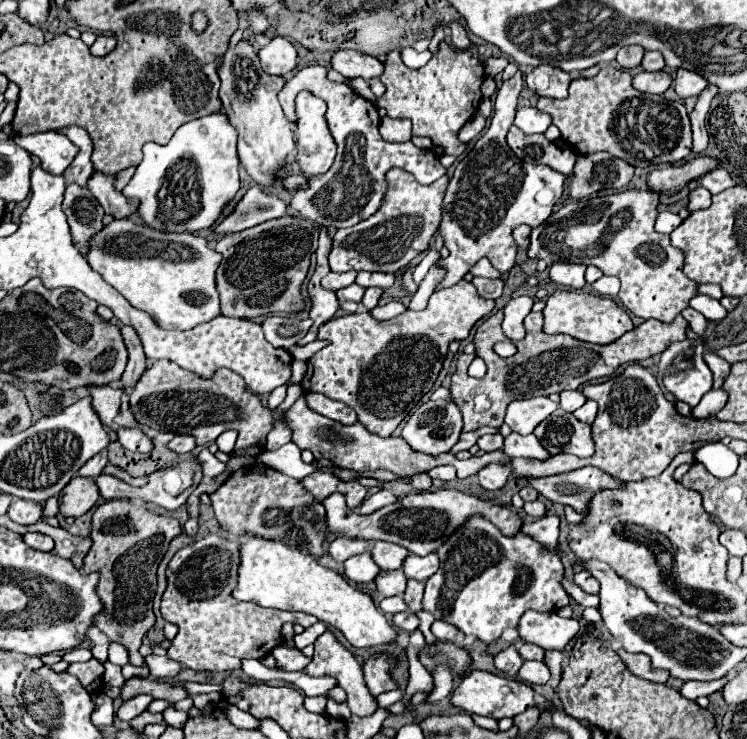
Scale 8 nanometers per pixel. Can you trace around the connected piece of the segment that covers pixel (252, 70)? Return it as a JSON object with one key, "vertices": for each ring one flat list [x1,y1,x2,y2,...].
{"vertices":[[245,38,239,40,237,46,227,48,217,72,221,80,219,98,231,124,235,124,235,128,239,130,241,164,247,168,249,176,259,186,267,188,269,184,273,184,275,172,279,172,285,166,285,158,295,146,291,122,285,118,277,100,279,90,285,86,285,78,263,72,253,44]]}

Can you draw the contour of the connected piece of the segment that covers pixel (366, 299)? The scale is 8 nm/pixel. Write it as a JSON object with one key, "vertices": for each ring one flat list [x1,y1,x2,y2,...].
{"vertices":[[367,288,367,290,365,290,365,296,363,296,363,300,361,300,363,306,365,306,367,310,373,310,373,308,377,306,381,294,383,294,383,288]]}

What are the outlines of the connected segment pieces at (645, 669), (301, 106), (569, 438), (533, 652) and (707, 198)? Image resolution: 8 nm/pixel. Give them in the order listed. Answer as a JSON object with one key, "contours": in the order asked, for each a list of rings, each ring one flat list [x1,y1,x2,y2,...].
{"contours":[[[619,650,619,656,623,658,623,662,627,664,627,668,639,676,639,678,645,678,649,682,667,682,667,672,663,670,655,670,651,668,651,660,645,656,645,654,629,654,629,652,623,652]],[[309,92,297,96,297,164,307,176,323,174,335,160,335,142,325,122,325,104]],[[561,408,547,416,533,430,533,434,551,456,567,452,581,458,589,458,595,452,591,426,579,422,571,412,565,412]],[[523,644,519,648,519,654,521,654,523,660,543,660,545,650,541,646,537,646,537,644]],[[703,186,695,188,691,194,689,194,689,206,687,210,689,212,695,212,695,210,705,210,711,206,711,192,705,190]]]}

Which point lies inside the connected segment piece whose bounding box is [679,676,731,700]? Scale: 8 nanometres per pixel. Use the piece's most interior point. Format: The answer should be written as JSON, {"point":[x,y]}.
{"point":[691,690]}

